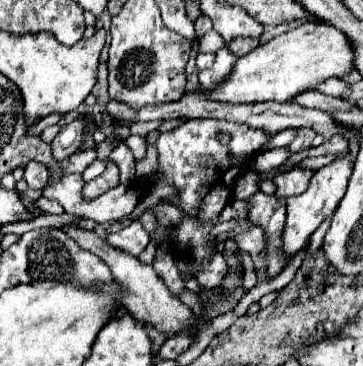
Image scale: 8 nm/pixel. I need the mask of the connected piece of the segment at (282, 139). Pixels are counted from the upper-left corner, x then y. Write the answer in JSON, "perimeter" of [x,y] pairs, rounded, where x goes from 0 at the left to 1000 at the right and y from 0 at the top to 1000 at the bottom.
{"perimeter":[[[777,355],[777,361],[771,361],[771,366],[760,366],[755,377],[744,377],[744,383],[722,399],[722,410],[744,410],[744,404],[777,404],[777,399],[793,399],[793,393],[804,388],[810,366],[815,366],[815,355]]]}

